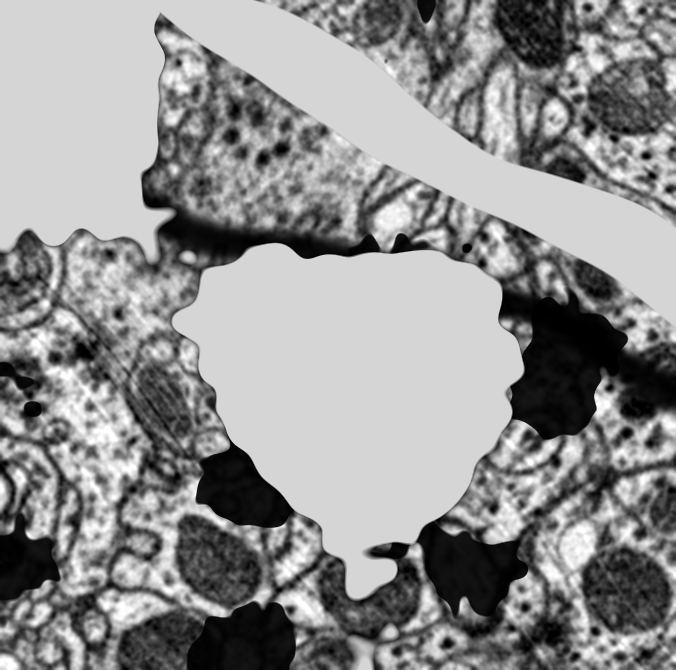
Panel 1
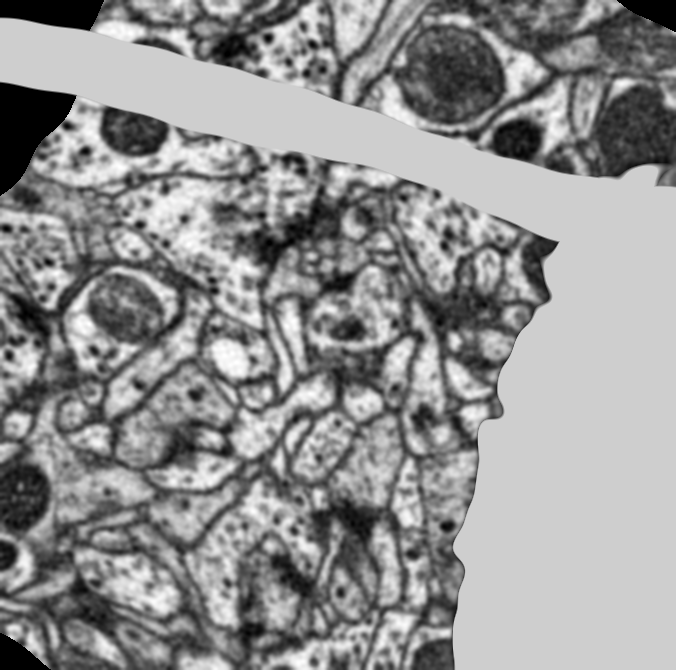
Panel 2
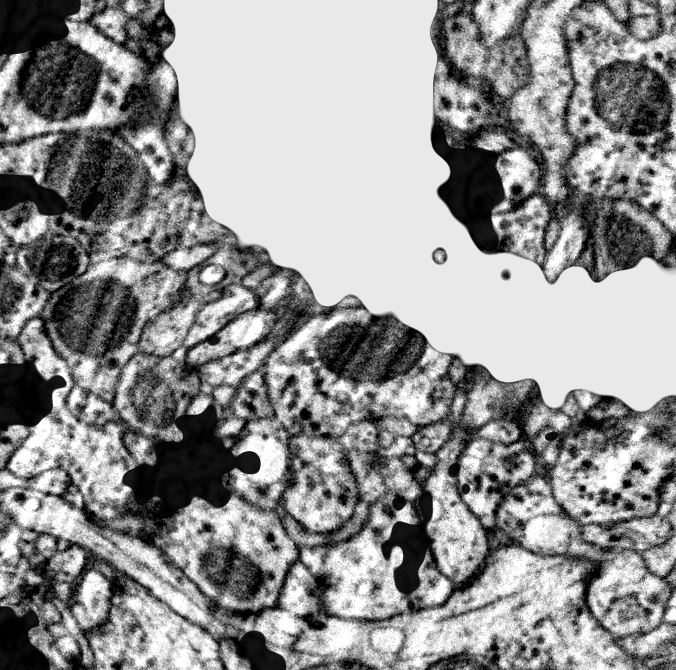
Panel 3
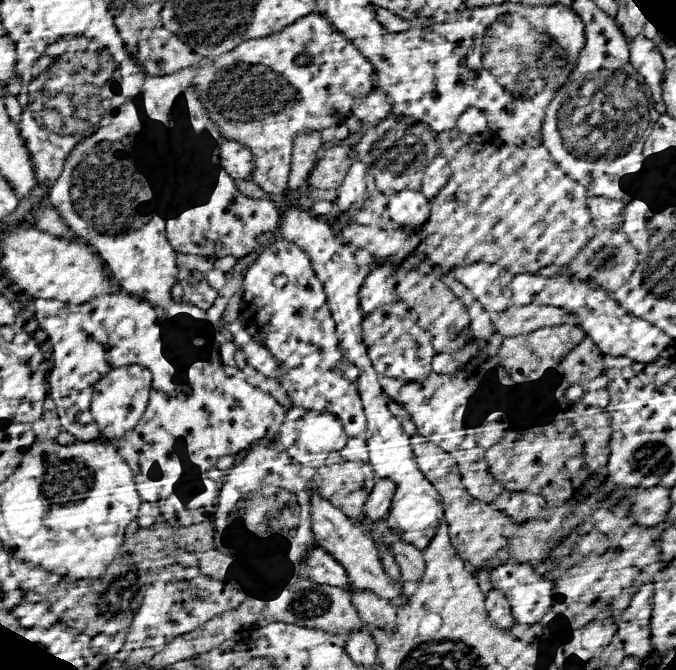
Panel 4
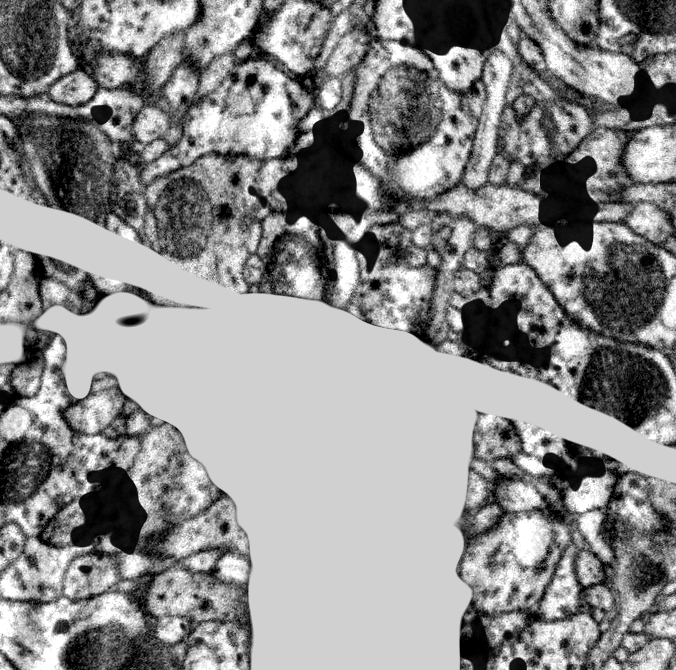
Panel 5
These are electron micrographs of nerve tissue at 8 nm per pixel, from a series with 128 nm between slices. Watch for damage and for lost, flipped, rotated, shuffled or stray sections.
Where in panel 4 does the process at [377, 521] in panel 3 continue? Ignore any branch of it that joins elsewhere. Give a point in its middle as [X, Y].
[114, 190]

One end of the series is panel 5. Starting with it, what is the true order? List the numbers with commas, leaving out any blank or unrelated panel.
5, 2, 4, 1, 3

